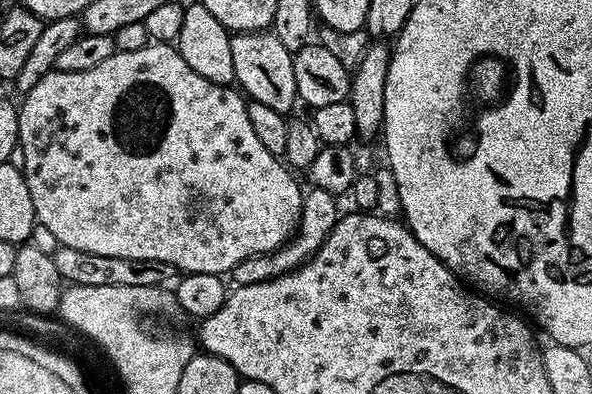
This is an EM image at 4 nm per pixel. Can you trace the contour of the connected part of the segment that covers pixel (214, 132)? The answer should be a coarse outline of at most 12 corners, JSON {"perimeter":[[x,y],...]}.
{"perimeter":[[172,44],[43,75],[57,245],[232,274],[303,189]]}

